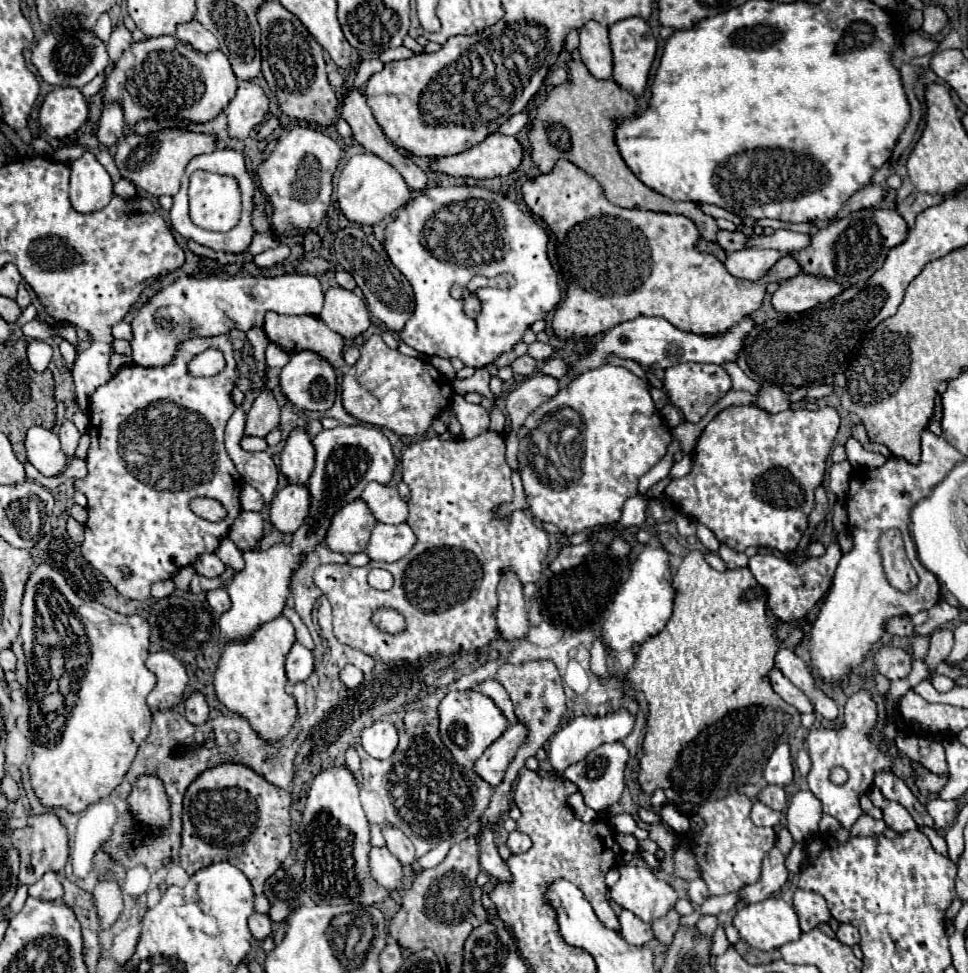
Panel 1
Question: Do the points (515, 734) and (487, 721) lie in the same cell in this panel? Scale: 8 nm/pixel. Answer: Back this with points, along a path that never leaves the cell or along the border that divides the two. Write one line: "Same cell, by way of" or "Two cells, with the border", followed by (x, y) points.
Two cells, with the border (473, 768), (475, 762), (483, 755), (483, 752), (507, 730), (510, 724)

